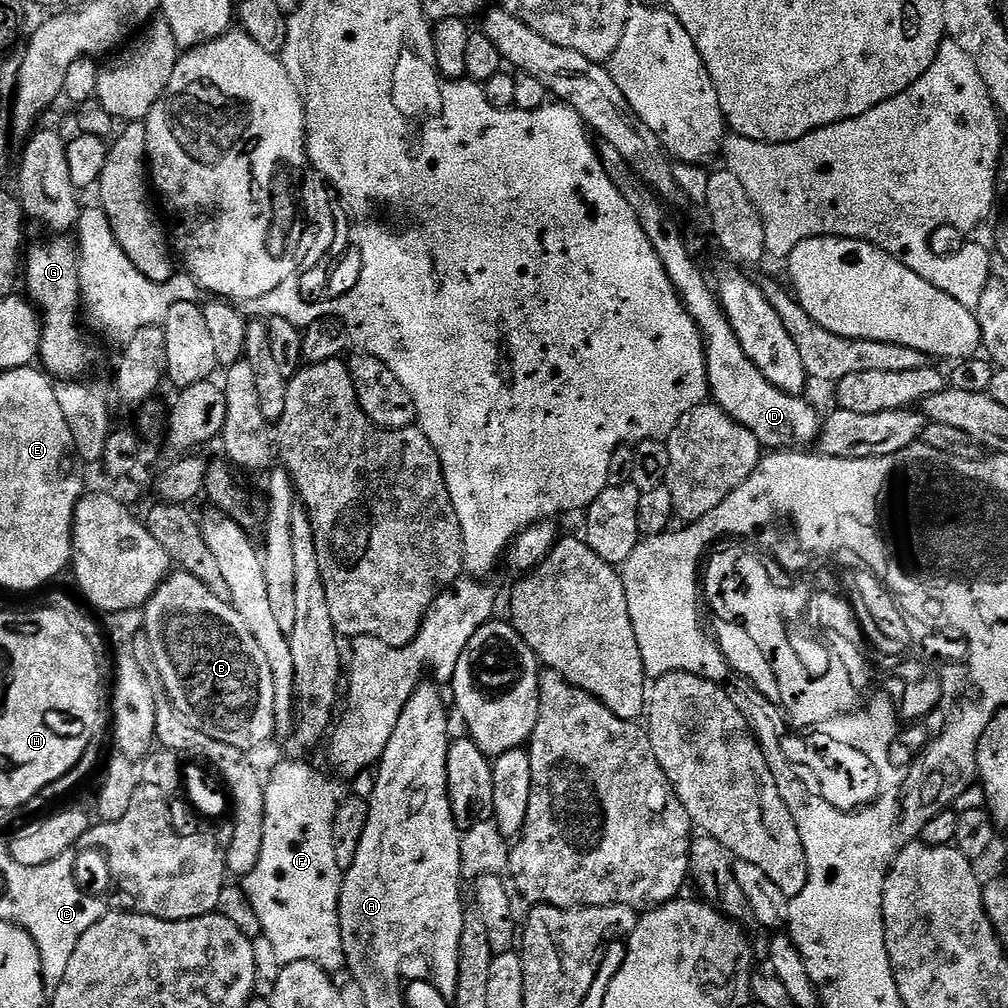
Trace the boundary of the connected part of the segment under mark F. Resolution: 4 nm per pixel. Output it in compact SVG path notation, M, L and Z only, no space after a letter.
M284 760L272 773L267 773L264 786L264 801L266 802L266 834L262 836L262 858L258 860L258 866L250 870L250 874L243 877L244 896L248 899L248 904L252 907L252 912L256 915L256 920L260 923L260 928L264 931L264 936L268 939L268 944L272 947L274 955L280 959L281 965L290 962L302 962L303 960L314 960L322 962L329 973L344 972L346 961L344 958L344 947L342 946L342 934L340 933L340 892L344 888L345 869L341 868L338 862L338 854L334 846L334 818L336 811L340 809L341 801L336 800L336 788L315 768L312 764L307 764L304 760Z

